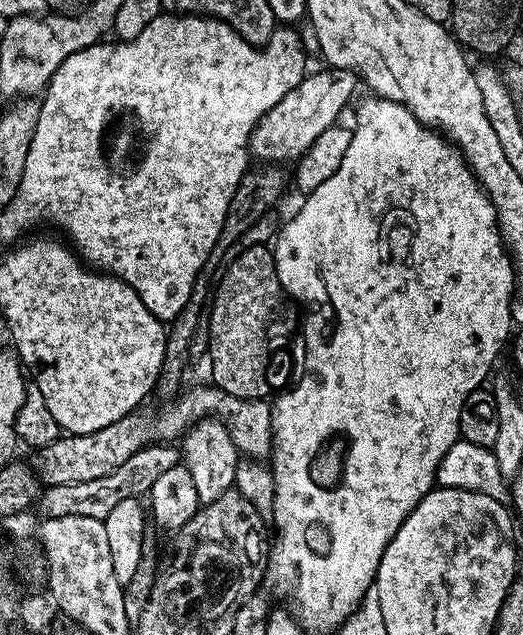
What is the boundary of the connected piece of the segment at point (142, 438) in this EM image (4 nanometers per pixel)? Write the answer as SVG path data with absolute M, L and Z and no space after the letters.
M213 384L187 387L160 408L140 408L104 430L86 435L63 435L47 448L37 449L32 467L43 485L68 485L102 478L119 469L132 455L153 443L169 443L181 439L186 432L204 419L216 417L225 423L238 452L246 458L264 460L273 451L271 438L271 403L265 399L242 399L229 395Z

